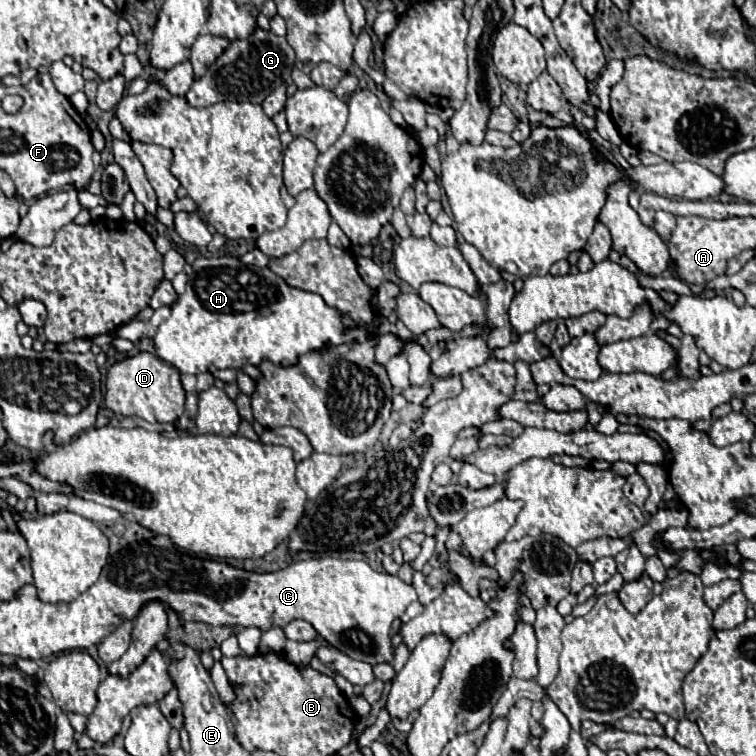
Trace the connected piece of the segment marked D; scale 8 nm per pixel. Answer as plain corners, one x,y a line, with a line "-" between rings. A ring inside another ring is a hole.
147,351
137,353
133,357
127,357
123,361
117,361
115,365
111,365
111,369
107,371
107,379
105,379
105,405
123,417
141,417
149,423
175,423
183,411
185,411
185,391
183,385
179,381
179,371
171,365
167,365
165,361
161,361
157,355
151,355

